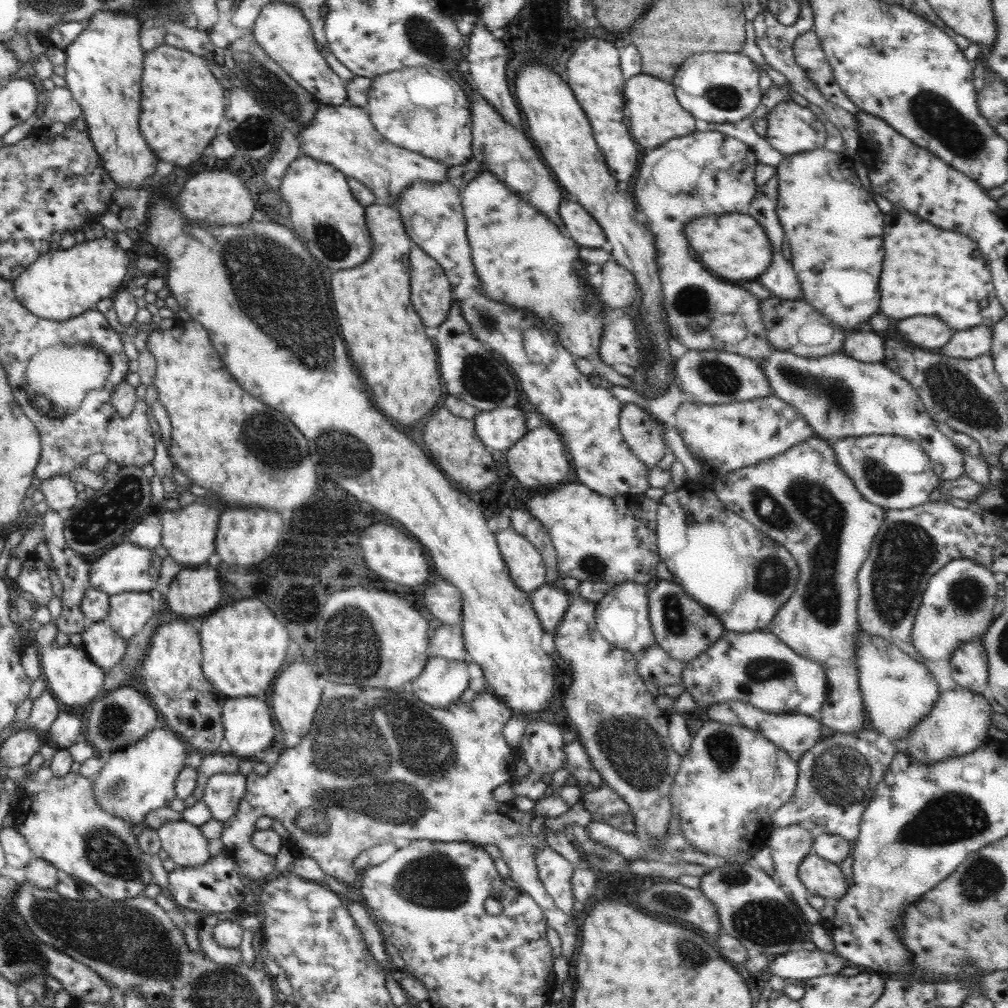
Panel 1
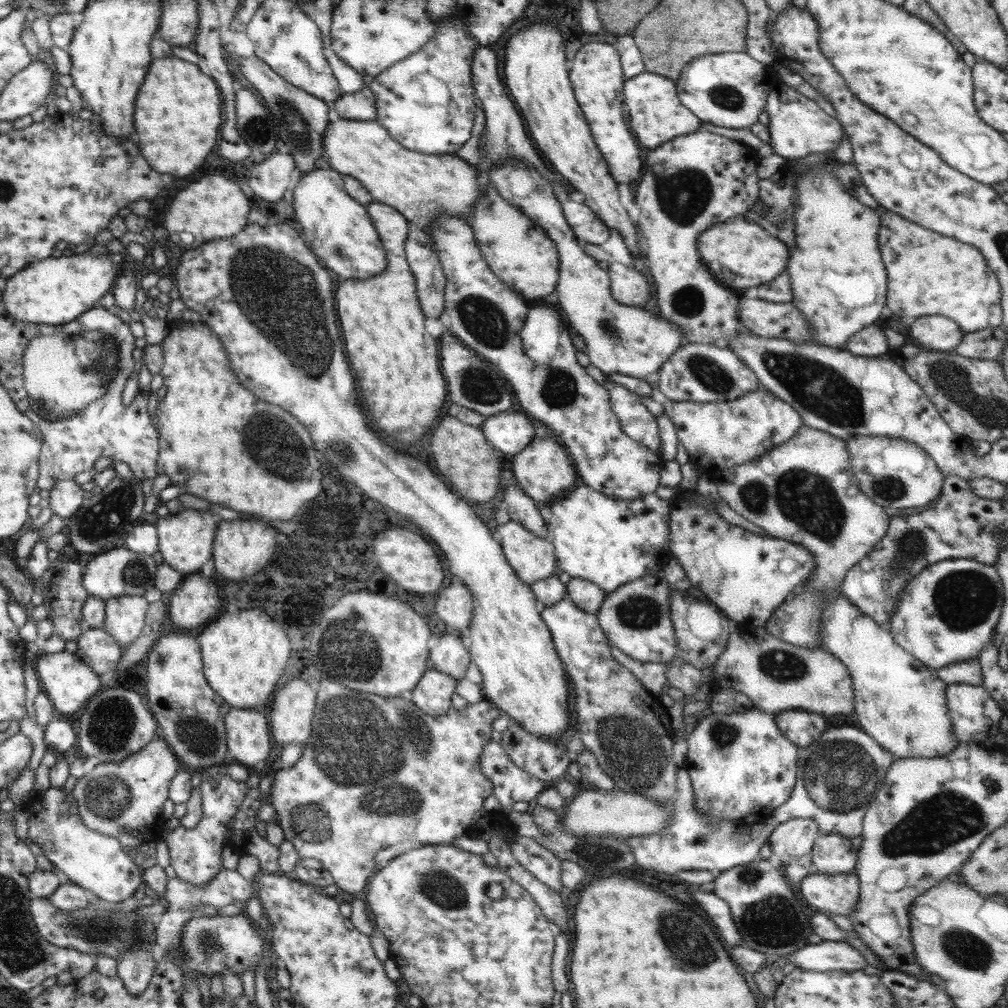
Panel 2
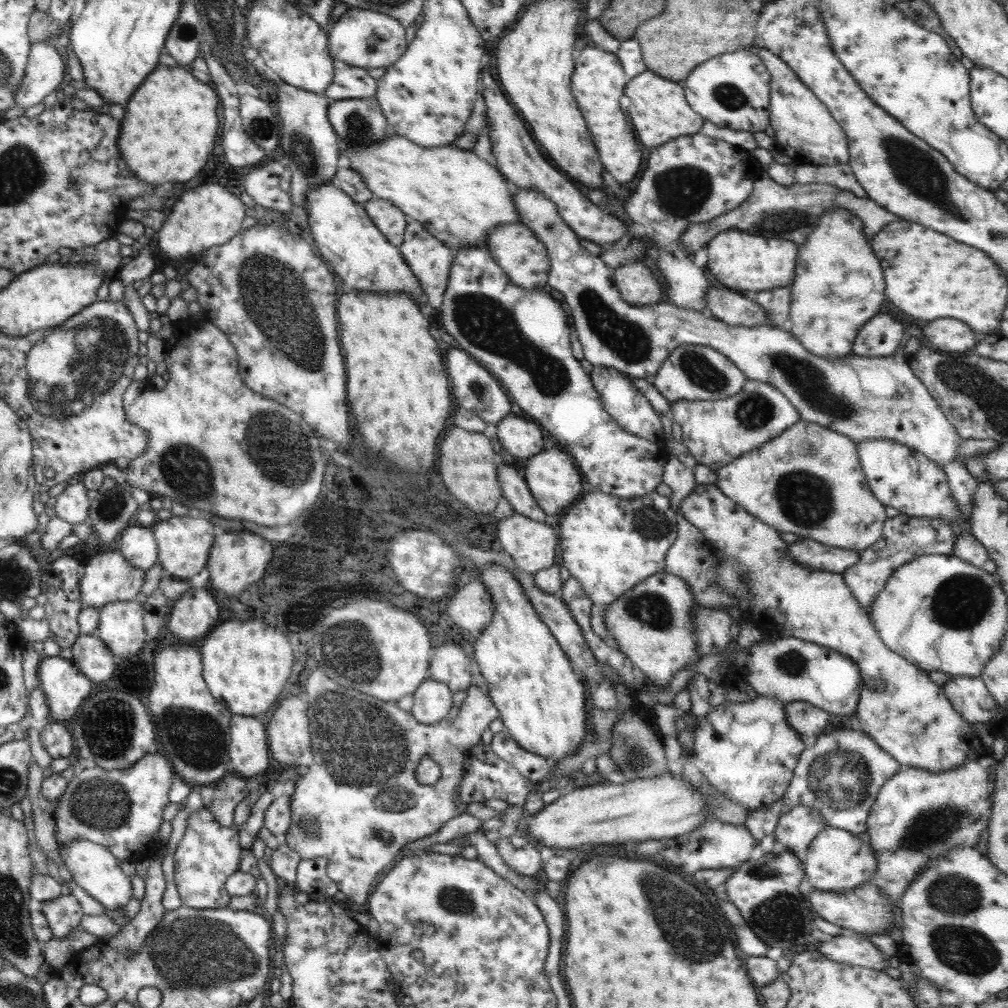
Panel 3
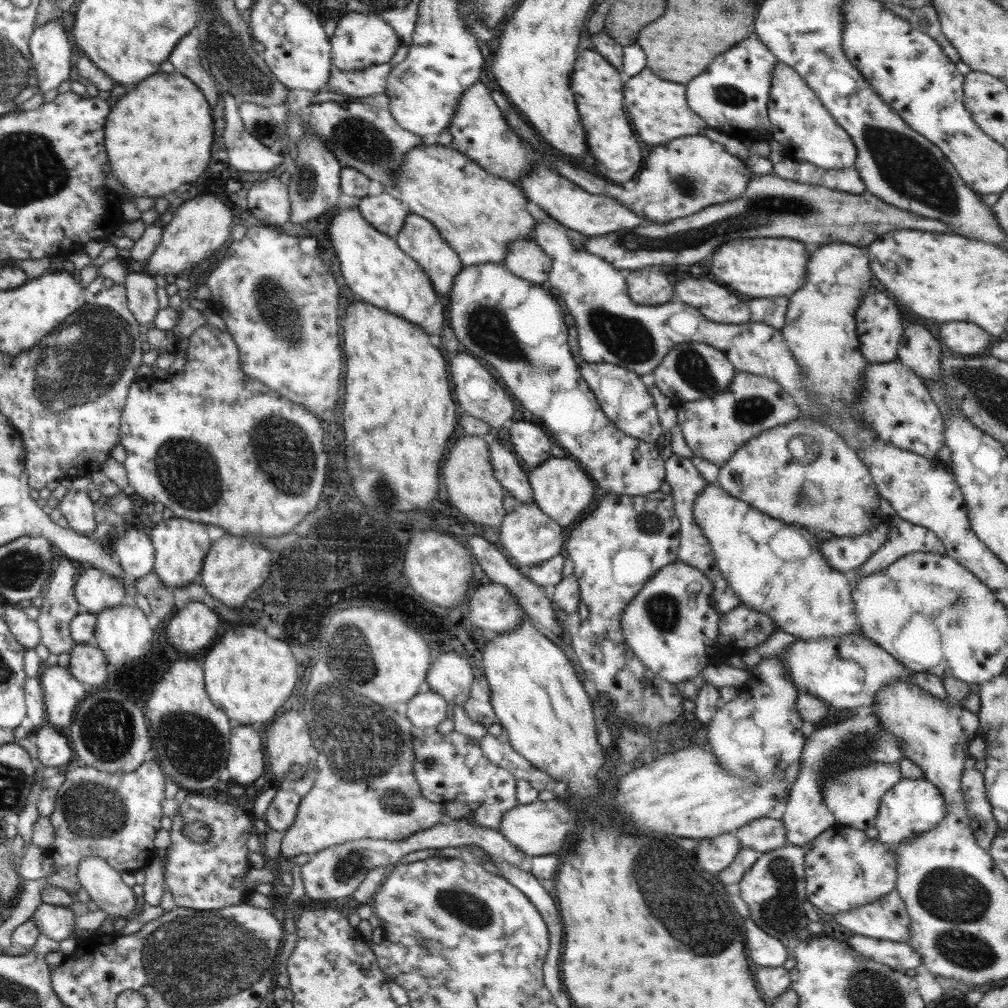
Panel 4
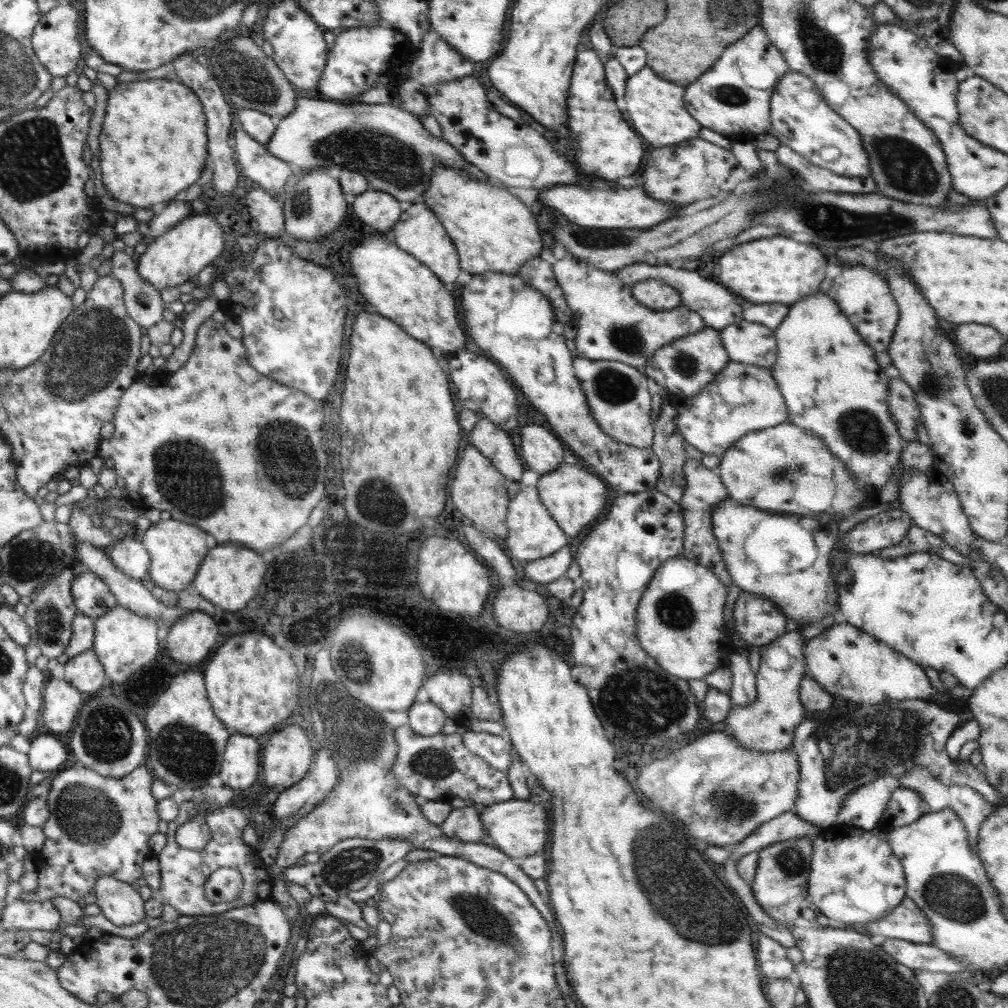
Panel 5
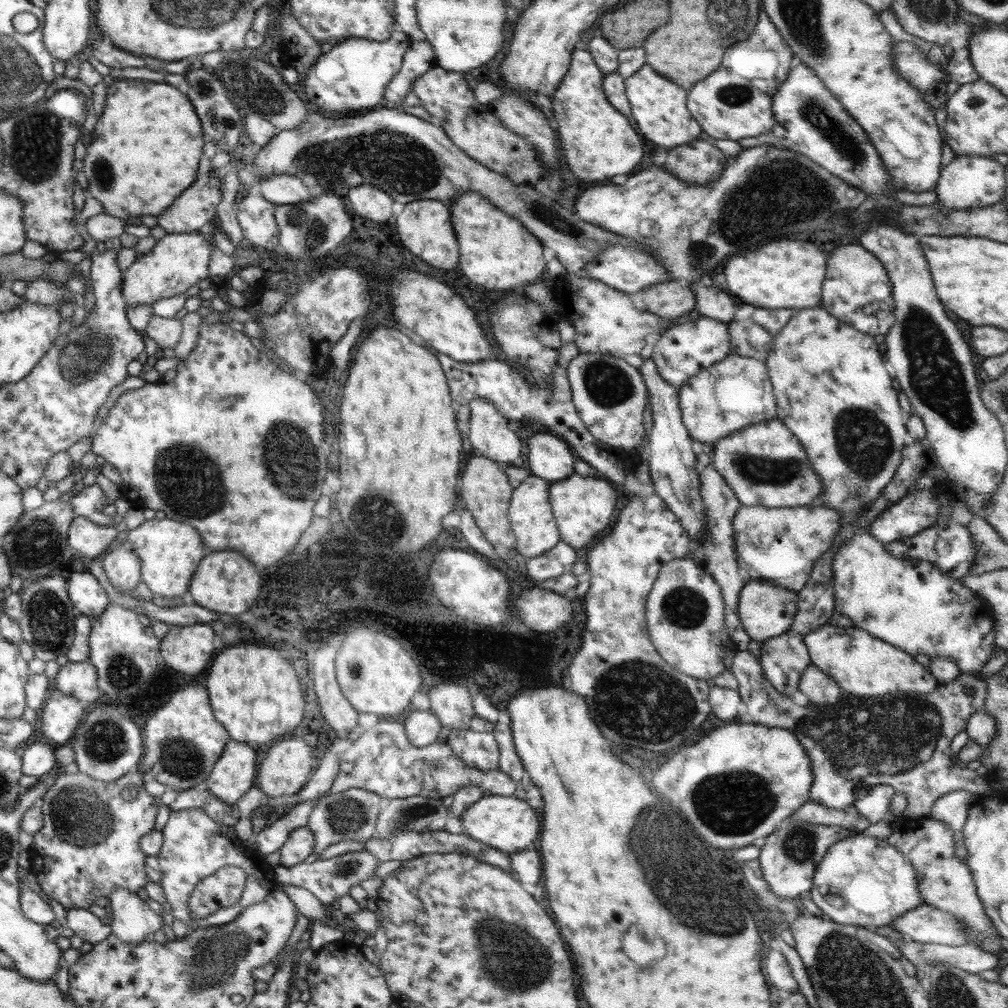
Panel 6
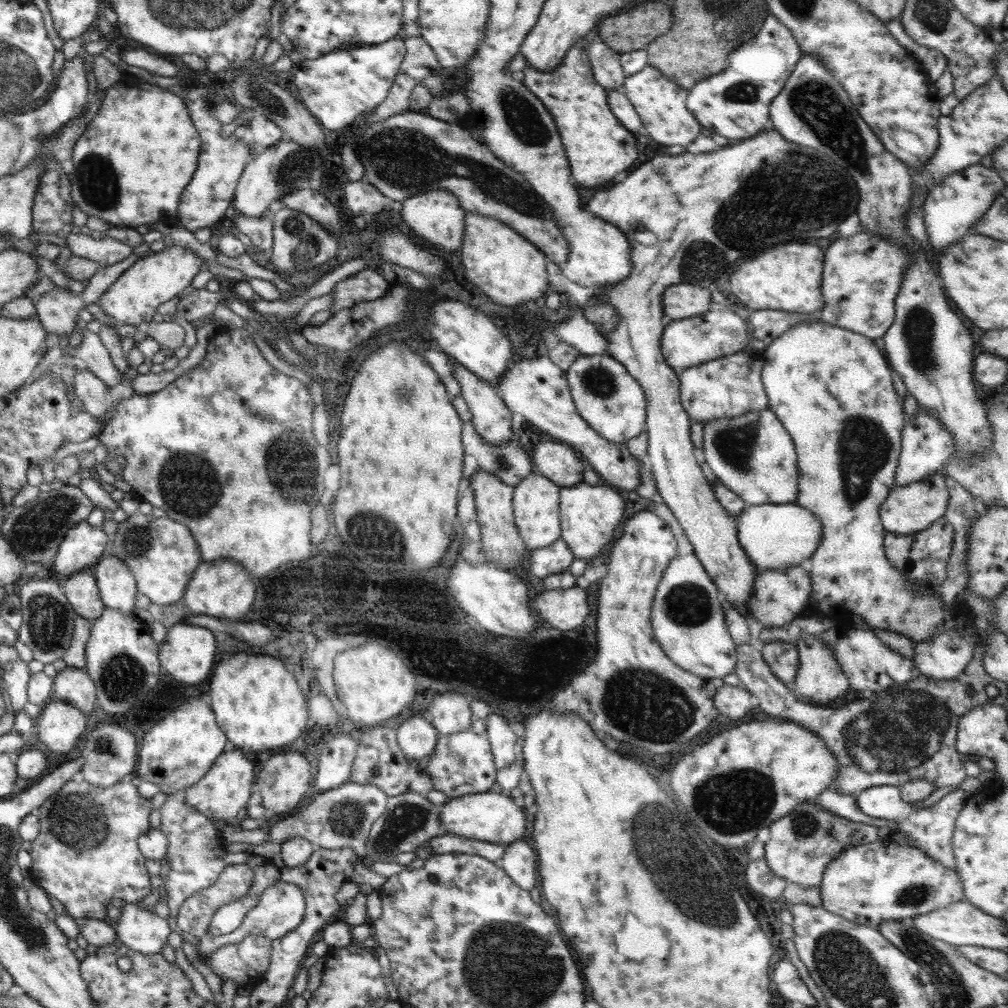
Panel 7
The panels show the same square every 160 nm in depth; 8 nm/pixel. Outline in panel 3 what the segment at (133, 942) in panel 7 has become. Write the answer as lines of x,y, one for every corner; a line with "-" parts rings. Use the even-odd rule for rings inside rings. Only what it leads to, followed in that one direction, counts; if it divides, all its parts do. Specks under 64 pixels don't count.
78,839
67,845
59,844
58,852
74,882
102,906
109,909
122,908
130,902
133,897
131,878
122,871
119,860
105,846
86,839

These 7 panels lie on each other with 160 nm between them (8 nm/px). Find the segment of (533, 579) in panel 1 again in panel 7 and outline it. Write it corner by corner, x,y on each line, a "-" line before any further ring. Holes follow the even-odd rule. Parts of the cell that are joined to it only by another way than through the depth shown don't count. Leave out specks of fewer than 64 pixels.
531,472
523,478
515,487
513,492
514,521
518,533
524,541
528,551
542,549
558,541
561,536
560,509
559,509
560,487
542,473

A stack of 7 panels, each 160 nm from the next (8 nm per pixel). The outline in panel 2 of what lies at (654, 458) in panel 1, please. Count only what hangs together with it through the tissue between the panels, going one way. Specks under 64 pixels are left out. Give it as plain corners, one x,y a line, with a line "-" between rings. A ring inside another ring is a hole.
607,376
606,383
609,381
612,382
612,385
607,391
611,396
614,414
618,417
624,434
646,448
658,451
660,439
657,420
640,401
642,396
628,391

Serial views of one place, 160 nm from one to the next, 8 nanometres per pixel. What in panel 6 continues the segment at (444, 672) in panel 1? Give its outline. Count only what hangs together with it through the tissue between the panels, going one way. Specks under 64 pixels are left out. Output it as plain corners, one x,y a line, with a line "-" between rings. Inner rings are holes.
419,709
410,712
410,716
403,720
403,725
410,744
418,748
436,742
443,726
432,711

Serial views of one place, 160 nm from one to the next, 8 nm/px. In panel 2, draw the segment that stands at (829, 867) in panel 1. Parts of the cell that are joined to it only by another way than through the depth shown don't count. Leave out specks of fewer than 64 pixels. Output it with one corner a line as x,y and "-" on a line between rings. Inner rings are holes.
814,872
807,874
798,884
797,893
804,903
815,906
820,913
842,914
851,918
855,902
859,899
860,881
854,873
820,874

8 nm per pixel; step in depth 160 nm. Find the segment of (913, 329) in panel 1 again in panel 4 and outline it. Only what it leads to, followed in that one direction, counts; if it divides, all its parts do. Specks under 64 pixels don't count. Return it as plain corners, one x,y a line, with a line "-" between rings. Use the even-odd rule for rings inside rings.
946,322
940,326
940,342
944,342
946,348
966,356
986,354
987,348
993,343
992,338
986,334
986,330
970,322

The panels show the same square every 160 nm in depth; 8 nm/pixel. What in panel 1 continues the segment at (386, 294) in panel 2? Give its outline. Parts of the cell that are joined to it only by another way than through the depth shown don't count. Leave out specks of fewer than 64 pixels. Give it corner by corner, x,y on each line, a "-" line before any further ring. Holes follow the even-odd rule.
375,202
371,205
365,206
365,221
372,239
372,250
370,256
358,266
350,268
350,270
336,270
330,278
330,290
332,290
332,296
334,296
334,308
336,308
336,314
338,314
338,322
340,322
340,328
342,328
342,338
346,340
346,348
350,352
350,358
356,362
360,374
364,376
364,380
370,384
370,390
374,394
374,400
378,404
378,408
382,410
382,414
390,416
394,422
398,422
398,426
412,426
414,422
418,420
424,420
425,416
428,417
428,412
436,406
436,402
440,400
442,394
442,386
440,386
440,373
437,361
437,348
432,340
428,340
428,336
424,334
424,324
420,322
418,314
414,312
414,307
411,305
411,278
410,270
411,264
409,261
409,252
413,247
414,242
408,236
404,223
402,222
400,213
395,207
388,205
382,205

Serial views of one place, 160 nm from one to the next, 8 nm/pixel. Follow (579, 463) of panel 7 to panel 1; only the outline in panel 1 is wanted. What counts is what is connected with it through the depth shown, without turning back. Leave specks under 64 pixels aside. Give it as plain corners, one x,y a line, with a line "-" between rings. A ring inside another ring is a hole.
501,406
479,411
473,418
475,433
484,445
494,450
507,451
526,434
527,410
525,406

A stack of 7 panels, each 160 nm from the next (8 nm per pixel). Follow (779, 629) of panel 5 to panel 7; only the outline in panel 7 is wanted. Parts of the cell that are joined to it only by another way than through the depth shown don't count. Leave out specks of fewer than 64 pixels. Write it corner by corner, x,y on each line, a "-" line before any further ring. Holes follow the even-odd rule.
800,565
784,570
758,571
754,580
754,594
747,600
747,608
762,626
782,626
802,615
811,593
810,575

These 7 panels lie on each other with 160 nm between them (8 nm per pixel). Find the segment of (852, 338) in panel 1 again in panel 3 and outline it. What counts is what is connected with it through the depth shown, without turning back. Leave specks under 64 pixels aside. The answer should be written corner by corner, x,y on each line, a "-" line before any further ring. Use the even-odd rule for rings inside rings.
876,314
859,328
852,345
852,352
861,357
883,357
896,354
898,353
896,348
904,342
902,338
904,338
904,326
898,320
894,320
888,314

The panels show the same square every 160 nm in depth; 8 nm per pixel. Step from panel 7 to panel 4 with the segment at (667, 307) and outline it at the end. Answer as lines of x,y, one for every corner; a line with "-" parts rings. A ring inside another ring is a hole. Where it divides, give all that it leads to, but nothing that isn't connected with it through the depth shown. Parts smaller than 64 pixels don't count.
658,268
634,269
625,277
625,283
629,297
636,304
654,306
672,300
674,285

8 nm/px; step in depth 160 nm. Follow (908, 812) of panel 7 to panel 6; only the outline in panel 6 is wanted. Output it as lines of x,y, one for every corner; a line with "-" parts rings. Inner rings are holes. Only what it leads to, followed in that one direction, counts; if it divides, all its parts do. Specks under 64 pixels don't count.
887,784
871,786
859,794
858,798
854,800
854,805
871,824
876,824
884,820
888,814
890,801
895,794
896,791
-
964,789
946,794
934,801
928,817
946,823
955,832
955,849
963,860
968,856
963,828
976,796

